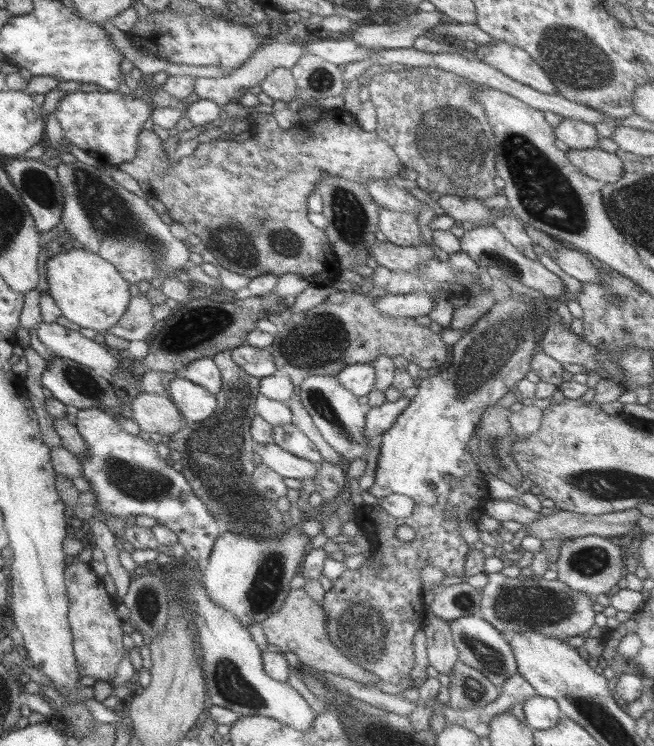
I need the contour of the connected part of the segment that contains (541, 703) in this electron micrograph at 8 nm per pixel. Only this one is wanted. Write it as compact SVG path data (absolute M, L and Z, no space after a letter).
M532 696L523 702L524 720L534 730L546 730L556 726L561 717L559 704L552 698Z

